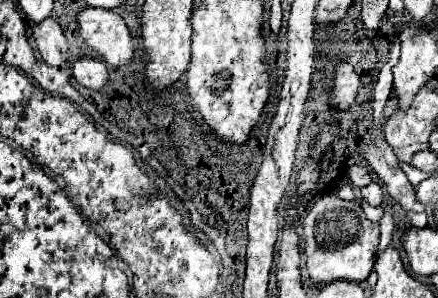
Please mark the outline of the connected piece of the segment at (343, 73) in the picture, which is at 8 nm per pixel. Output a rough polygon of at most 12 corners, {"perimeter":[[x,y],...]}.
{"perimeter":[[340,63],[334,73],[332,105],[344,111],[354,101],[360,79]]}

